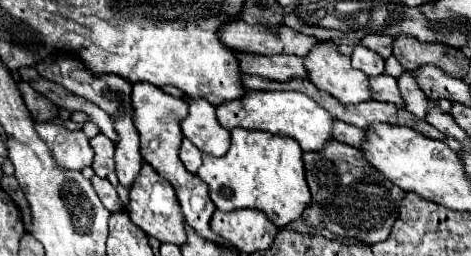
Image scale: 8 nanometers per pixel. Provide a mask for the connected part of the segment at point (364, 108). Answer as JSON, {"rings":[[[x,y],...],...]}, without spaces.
{"rings":[[[243,75],[243,87],[245,89],[293,89],[293,91],[301,91],[305,95],[309,95],[315,103],[319,103],[325,111],[331,113],[333,119],[339,119],[339,121],[345,121],[349,125],[355,125],[359,129],[367,129],[371,123],[389,123],[389,125],[407,125],[407,127],[413,127],[415,131],[419,131],[421,135],[425,137],[431,137],[431,139],[445,139],[443,133],[439,133],[435,127],[431,127],[425,119],[417,119],[413,117],[407,109],[397,109],[393,103],[379,103],[379,101],[363,101],[363,103],[357,103],[357,105],[343,105],[339,103],[333,95],[327,95],[325,91],[319,91],[309,79],[291,79],[287,83],[279,83],[279,81],[269,81],[269,79],[263,79],[263,77],[253,77],[253,75]]]}

